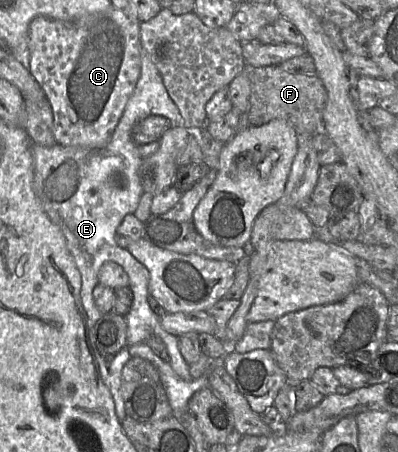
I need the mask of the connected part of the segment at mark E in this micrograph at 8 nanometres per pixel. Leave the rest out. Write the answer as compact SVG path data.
M141 47L141 74L110 141L104 147L94 149L60 144L50 147L32 144L33 186L44 211L63 232L68 250L81 274L81 301L88 317L89 328L104 315L97 308L93 298L93 290L99 284L99 270L104 263L115 262L128 275L129 288L133 293L131 309L125 316L126 347L129 349L133 345L146 343L152 336L161 338L166 345L172 369L182 379L189 381L192 380L189 364L180 353L179 338L162 328L161 317L148 303L148 269L126 248L118 246L115 239L118 226L127 214L134 214L144 192L139 177L143 158L139 154L140 145L135 144L132 139L132 130L139 121L151 115L167 118L172 126L184 125L180 111L169 96L161 74L147 51Z

